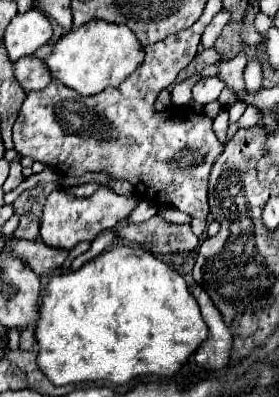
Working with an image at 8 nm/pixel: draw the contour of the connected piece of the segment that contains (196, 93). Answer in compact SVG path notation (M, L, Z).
M202 77L194 89L192 89L192 101L200 103L200 105L206 105L210 101L216 101L220 91L224 89L224 81L220 77Z

